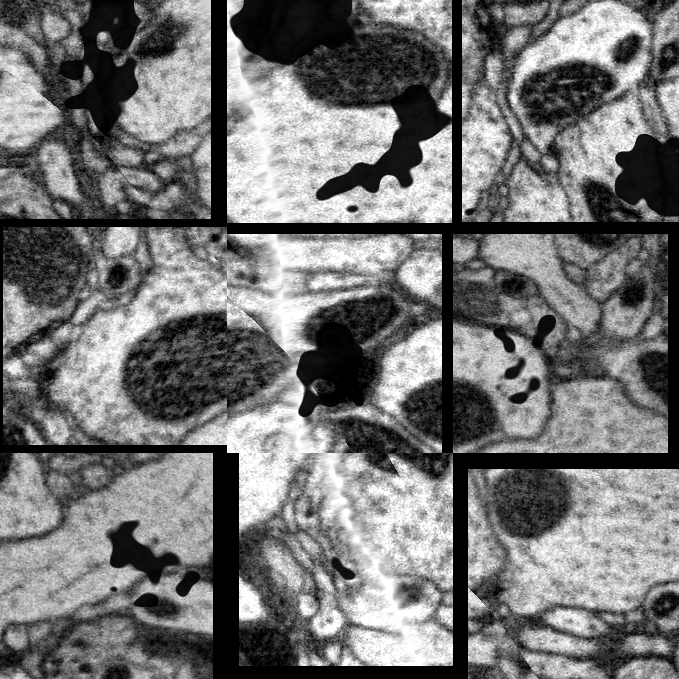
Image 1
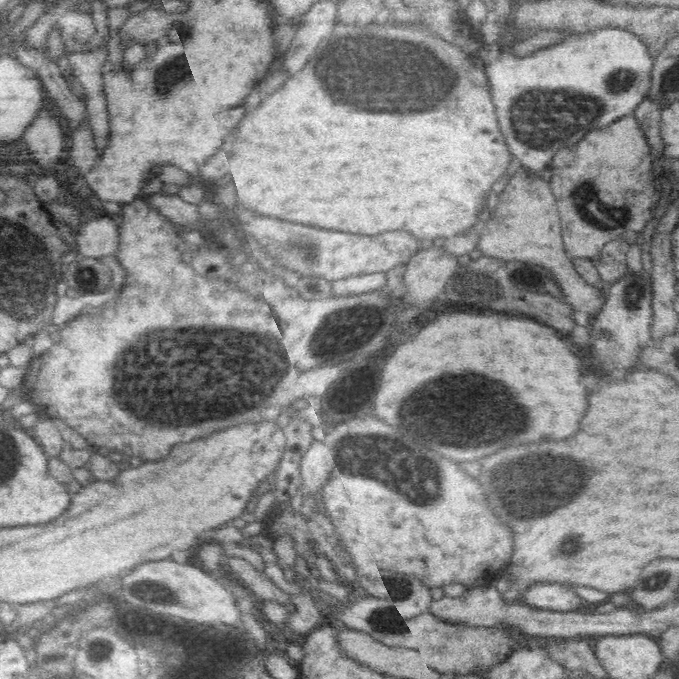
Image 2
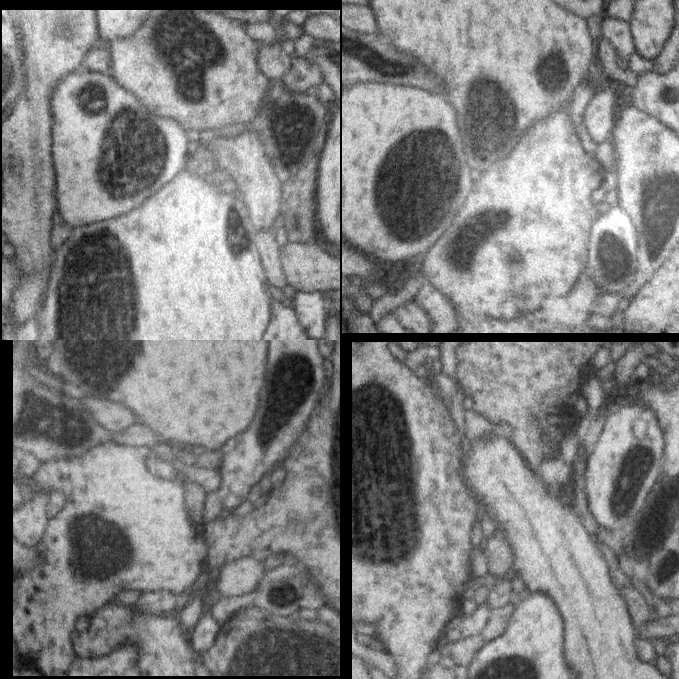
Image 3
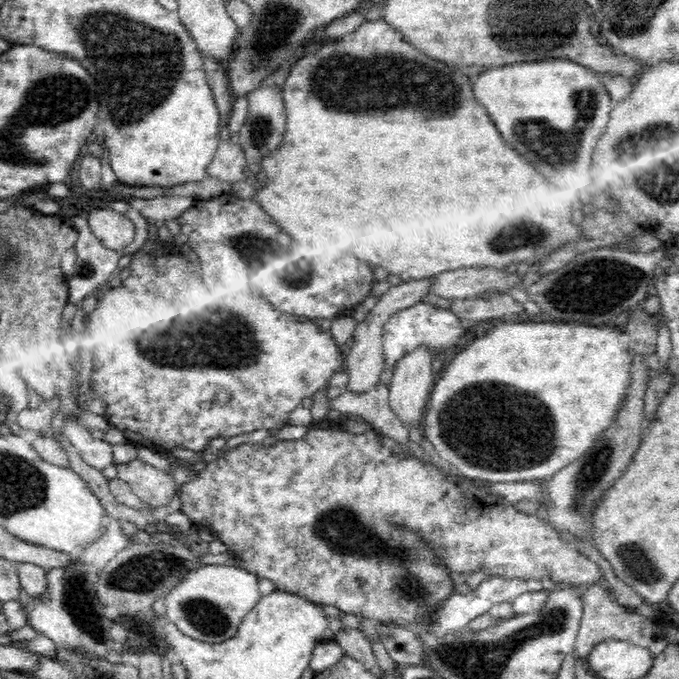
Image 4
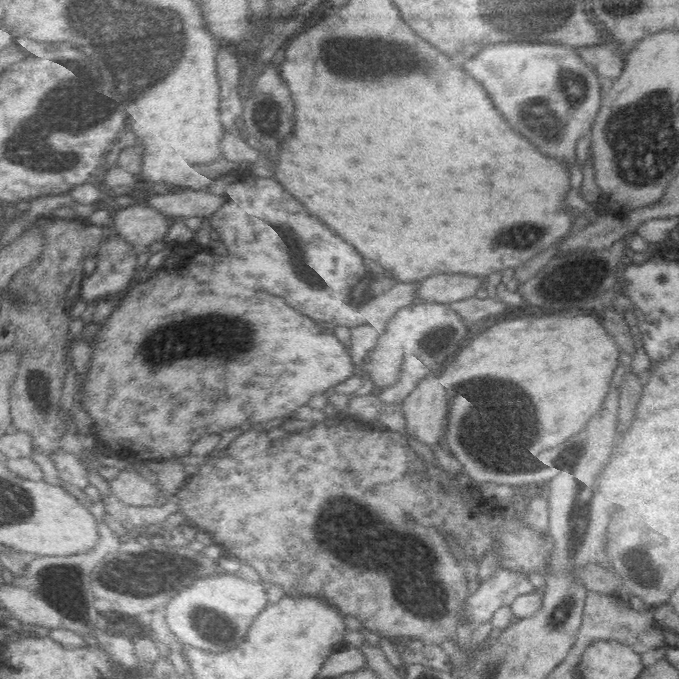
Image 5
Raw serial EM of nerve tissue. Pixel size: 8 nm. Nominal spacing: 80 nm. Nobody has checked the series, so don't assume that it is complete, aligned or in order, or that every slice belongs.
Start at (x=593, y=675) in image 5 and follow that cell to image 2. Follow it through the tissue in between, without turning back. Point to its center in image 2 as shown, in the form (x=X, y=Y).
(x=632, y=659)

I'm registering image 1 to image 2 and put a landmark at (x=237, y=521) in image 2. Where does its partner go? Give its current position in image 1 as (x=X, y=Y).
(x=272, y=509)

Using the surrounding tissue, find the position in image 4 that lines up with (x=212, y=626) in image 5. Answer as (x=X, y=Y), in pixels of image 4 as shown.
(x=211, y=622)

